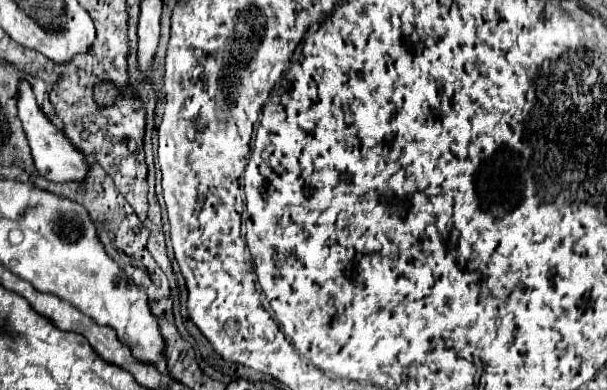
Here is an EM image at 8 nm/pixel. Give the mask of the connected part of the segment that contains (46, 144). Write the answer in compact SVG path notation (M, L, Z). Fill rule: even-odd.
M20 81L18 87L20 87L18 89L18 117L20 117L24 133L28 137L28 145L32 149L32 159L34 159L34 165L38 169L38 175L48 179L48 181L58 181L58 183L84 179L84 175L88 171L86 157L68 141L66 135L60 135L60 131L50 123L50 119L40 111L30 83Z

